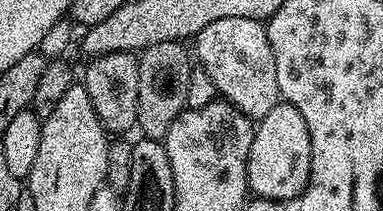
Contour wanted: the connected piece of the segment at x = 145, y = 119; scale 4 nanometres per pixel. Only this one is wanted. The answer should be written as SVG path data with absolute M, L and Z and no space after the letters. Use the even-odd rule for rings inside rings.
M179 41L150 44L138 54L138 112L136 126L145 138L162 140L170 132L170 124L186 108L186 87L194 69L189 47Z

